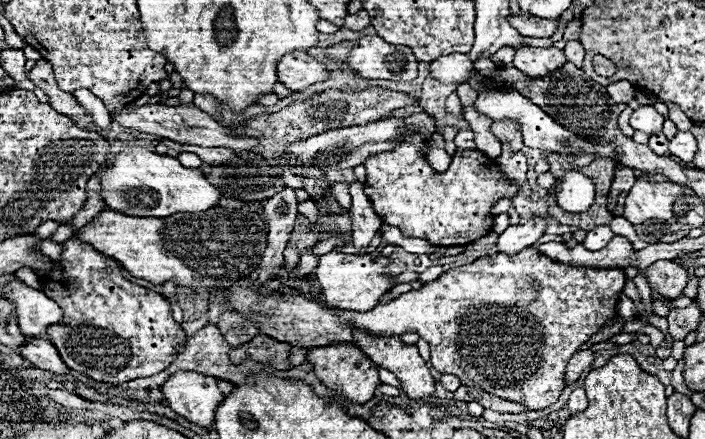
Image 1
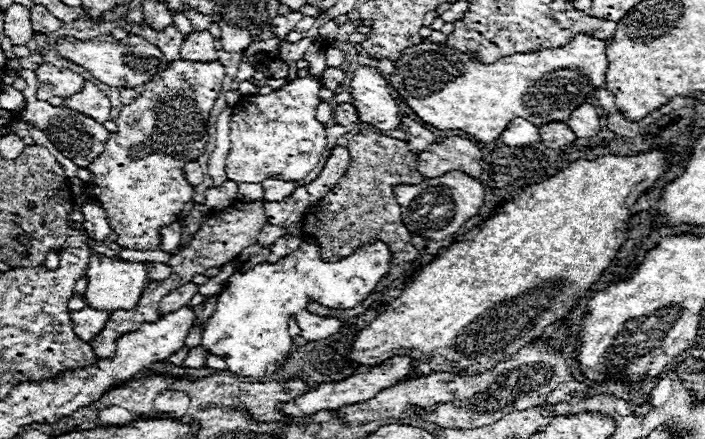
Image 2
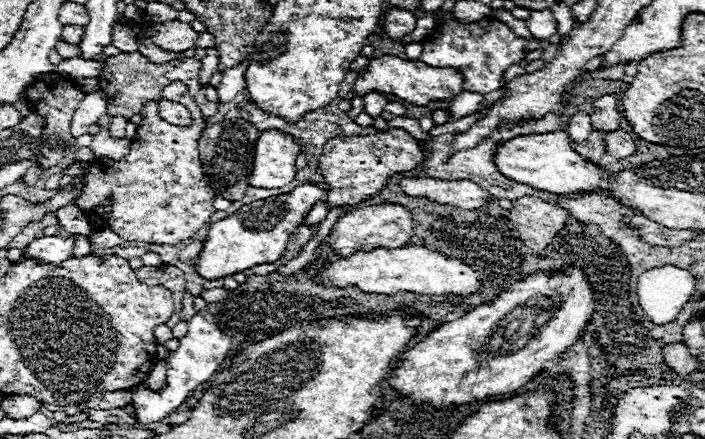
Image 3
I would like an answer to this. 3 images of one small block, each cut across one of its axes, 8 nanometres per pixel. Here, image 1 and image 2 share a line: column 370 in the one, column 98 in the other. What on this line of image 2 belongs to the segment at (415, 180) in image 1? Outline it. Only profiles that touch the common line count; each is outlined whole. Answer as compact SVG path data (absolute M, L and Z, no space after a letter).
M174 60L172 66L168 66L168 70L162 70L160 74L156 74L156 78L152 78L152 82L146 82L140 90L140 96L128 104L122 106L118 118L114 120L118 126L118 132L110 134L108 142L106 142L106 150L104 154L100 154L100 158L96 158L96 162L92 162L92 166L88 166L88 170L92 172L92 180L84 184L84 192L88 194L88 198L100 202L100 206L104 206L104 212L108 214L108 224L112 226L112 234L118 236L116 244L122 248L132 248L132 250L156 250L160 246L160 228L170 226L178 220L178 214L182 212L182 208L192 202L194 196L194 186L184 178L184 166L192 160L198 160L204 154L206 142L208 142L208 118L210 118L210 110L214 106L214 100L218 98L220 90L222 90L222 80L224 80L224 66L220 62L188 62L188 60Z

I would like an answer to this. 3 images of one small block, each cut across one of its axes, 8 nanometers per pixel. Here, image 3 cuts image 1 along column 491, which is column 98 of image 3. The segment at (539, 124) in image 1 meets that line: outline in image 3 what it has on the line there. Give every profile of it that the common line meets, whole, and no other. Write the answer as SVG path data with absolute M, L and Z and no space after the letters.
M94 92L94 94L86 94L84 102L80 102L80 106L76 108L72 122L70 122L70 132L74 136L82 136L88 134L88 126L96 124L96 120L106 112L106 94L104 92Z

